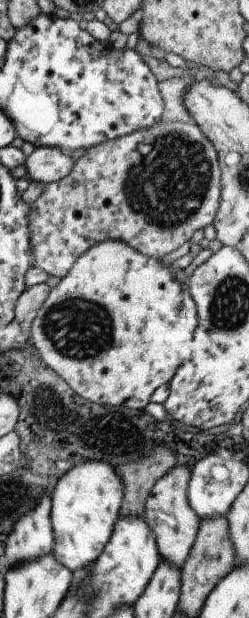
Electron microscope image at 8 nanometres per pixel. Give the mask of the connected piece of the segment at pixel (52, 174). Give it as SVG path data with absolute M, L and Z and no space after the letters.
M36 147L25 156L22 167L28 182L34 181L47 185L64 178L72 165L73 161L69 153L54 147Z

